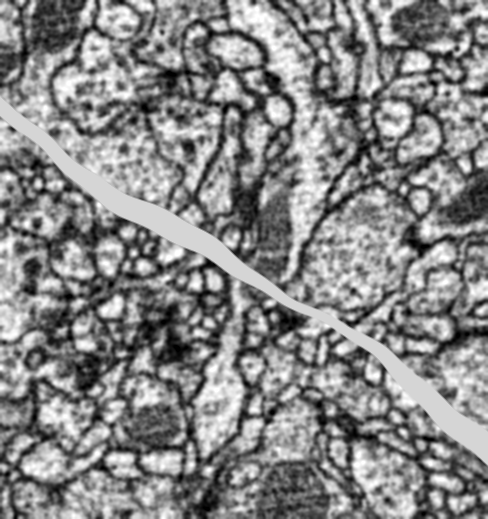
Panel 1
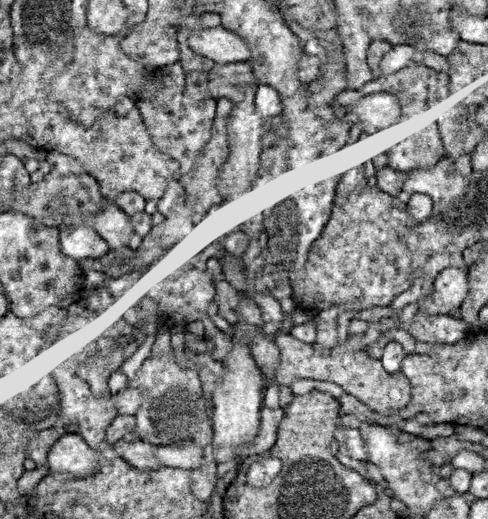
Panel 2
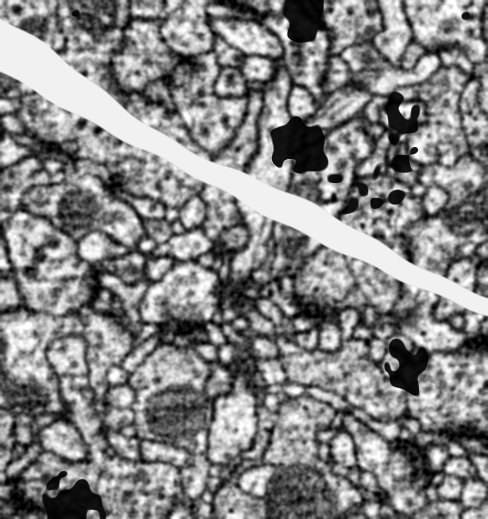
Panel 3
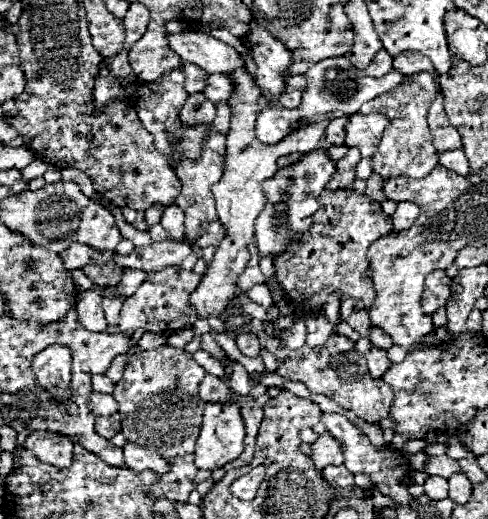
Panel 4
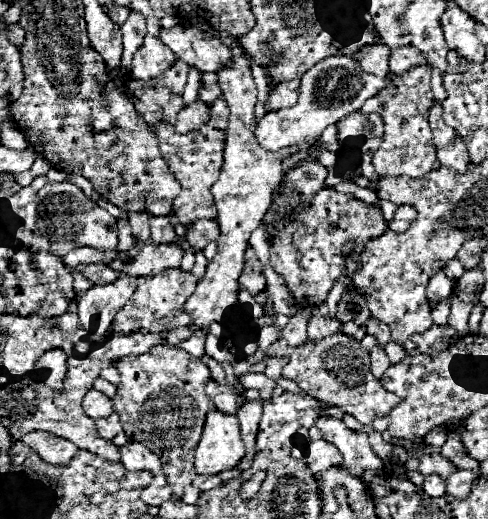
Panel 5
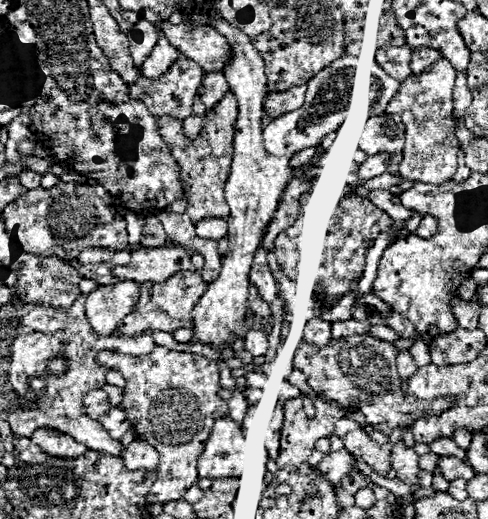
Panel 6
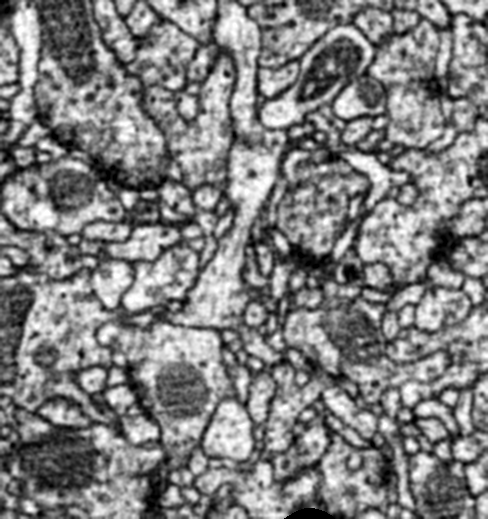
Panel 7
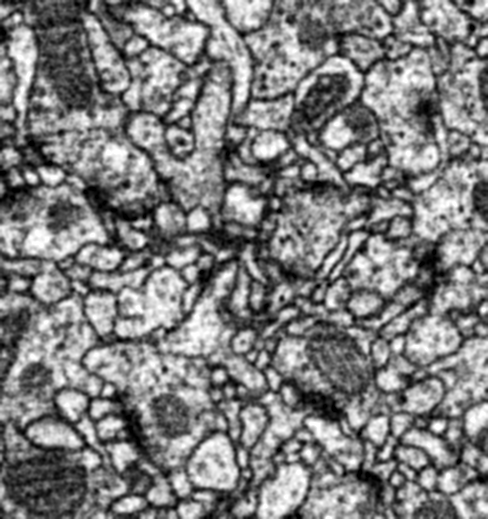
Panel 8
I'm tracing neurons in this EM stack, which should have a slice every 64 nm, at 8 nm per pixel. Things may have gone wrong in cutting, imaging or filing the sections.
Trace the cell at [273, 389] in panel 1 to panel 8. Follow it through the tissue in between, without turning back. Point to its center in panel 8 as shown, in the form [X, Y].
[332, 366]

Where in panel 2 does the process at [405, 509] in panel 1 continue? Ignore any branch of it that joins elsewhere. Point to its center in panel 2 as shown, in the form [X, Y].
[409, 464]

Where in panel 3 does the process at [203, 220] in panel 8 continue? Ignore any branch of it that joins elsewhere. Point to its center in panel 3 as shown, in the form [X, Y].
[235, 238]

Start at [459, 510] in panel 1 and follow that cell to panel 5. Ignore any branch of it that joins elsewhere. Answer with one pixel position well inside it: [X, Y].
[459, 485]

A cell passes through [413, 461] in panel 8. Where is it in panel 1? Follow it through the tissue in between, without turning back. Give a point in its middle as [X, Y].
[449, 483]

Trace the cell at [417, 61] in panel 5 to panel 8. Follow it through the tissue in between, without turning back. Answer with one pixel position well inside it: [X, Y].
[395, 49]

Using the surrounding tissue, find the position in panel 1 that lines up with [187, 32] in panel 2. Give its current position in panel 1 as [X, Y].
[194, 37]

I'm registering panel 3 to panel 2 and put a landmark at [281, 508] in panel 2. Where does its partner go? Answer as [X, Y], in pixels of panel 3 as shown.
[269, 512]

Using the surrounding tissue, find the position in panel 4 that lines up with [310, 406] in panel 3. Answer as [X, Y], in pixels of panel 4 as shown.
[297, 404]

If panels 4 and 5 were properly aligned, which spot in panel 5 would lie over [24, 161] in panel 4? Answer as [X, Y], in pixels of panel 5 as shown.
[24, 161]

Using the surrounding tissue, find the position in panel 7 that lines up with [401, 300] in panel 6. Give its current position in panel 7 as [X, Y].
[385, 265]

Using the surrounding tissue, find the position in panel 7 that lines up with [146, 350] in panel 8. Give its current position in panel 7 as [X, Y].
[157, 324]

